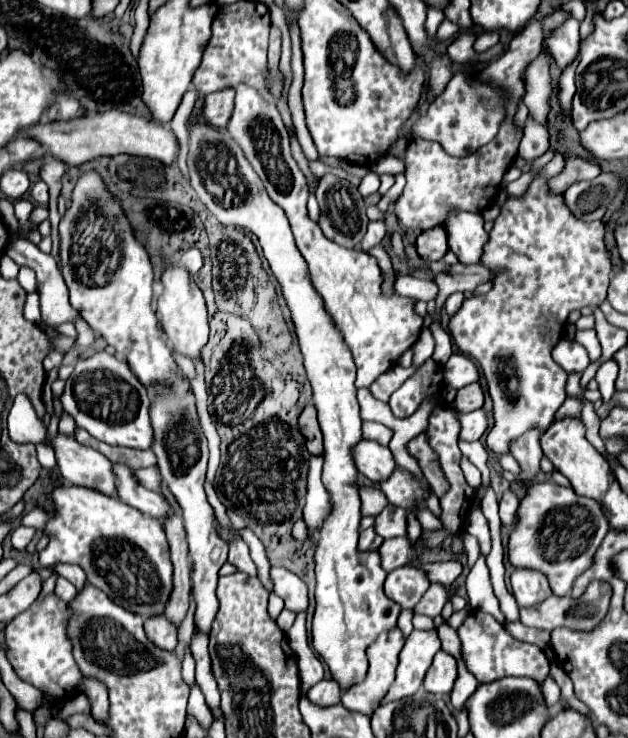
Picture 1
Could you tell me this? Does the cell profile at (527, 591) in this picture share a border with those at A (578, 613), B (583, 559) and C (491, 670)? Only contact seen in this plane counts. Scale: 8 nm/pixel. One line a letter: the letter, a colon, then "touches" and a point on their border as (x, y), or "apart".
A: touches (536, 604)
B: touches (539, 572)
C: apart

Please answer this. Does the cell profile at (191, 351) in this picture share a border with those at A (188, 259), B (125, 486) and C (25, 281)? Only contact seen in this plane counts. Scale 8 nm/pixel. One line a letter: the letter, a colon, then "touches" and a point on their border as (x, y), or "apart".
A: touches (186, 270)
B: apart
C: apart

